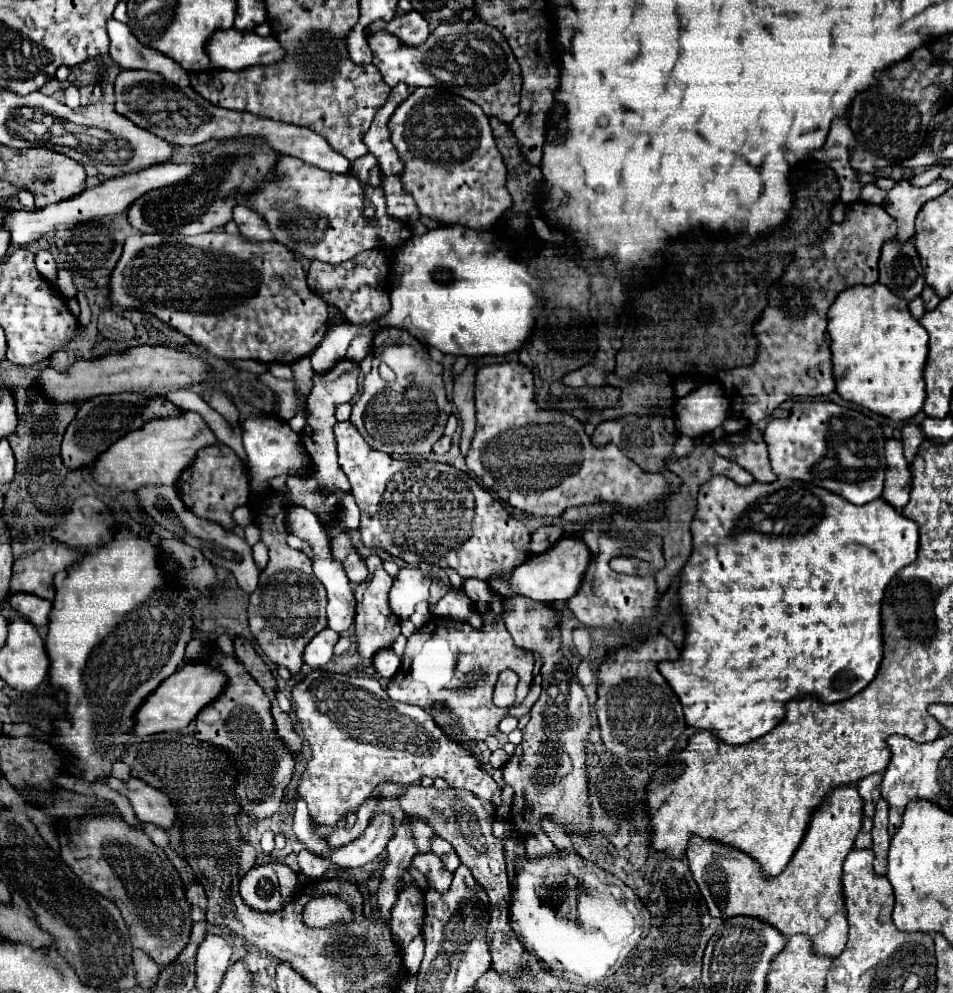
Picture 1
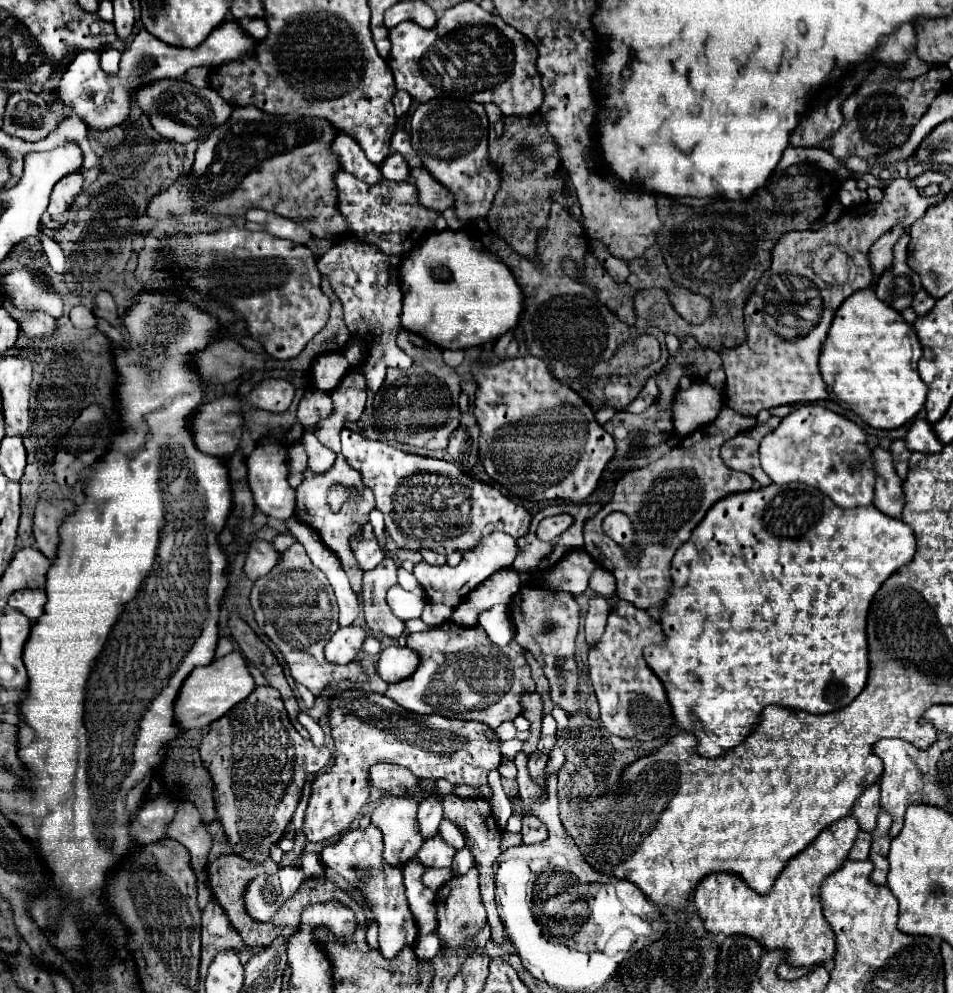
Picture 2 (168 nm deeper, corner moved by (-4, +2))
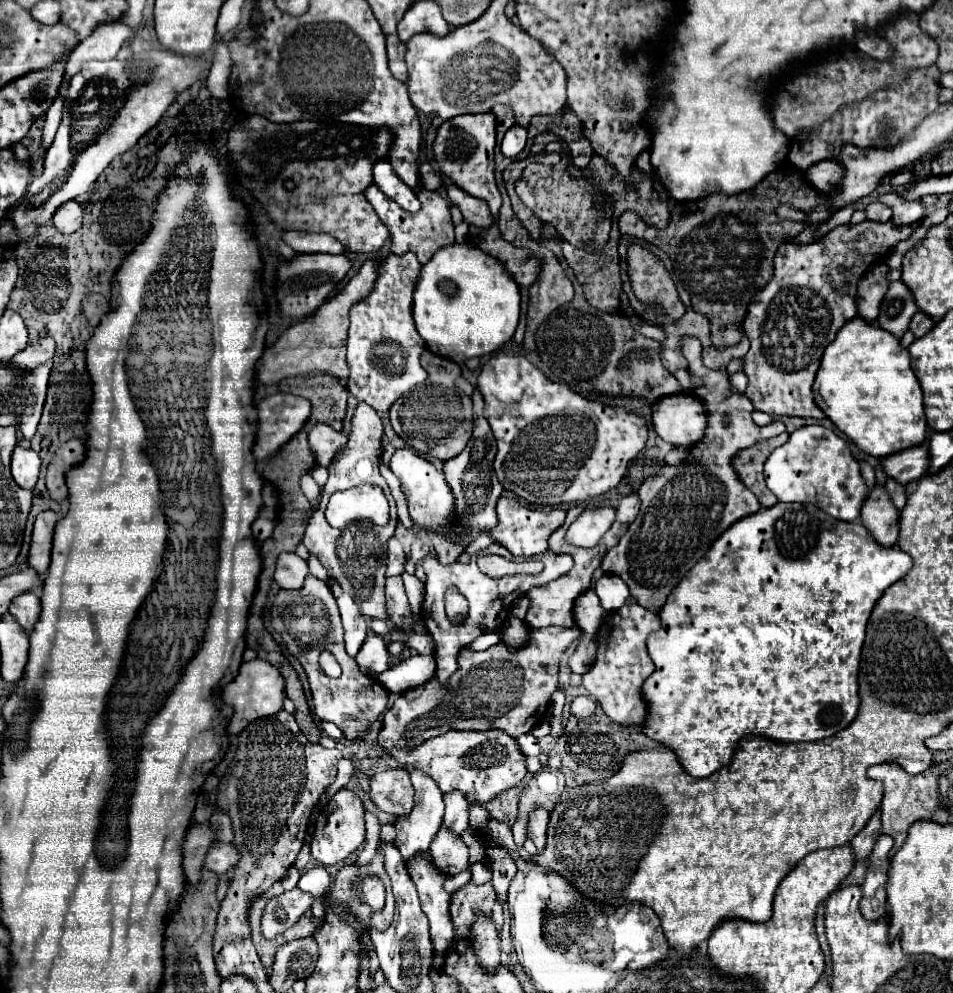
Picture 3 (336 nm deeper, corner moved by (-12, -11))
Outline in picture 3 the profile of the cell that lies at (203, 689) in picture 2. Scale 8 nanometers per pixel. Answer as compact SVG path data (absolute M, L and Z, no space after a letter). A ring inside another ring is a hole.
M255 658L251 662L243 662L239 676L223 688L223 700L233 706L233 718L227 726L229 734L239 734L249 722L257 718L267 718L277 714L283 708L285 700L285 682L283 676L279 674L279 668L271 666L267 660Z

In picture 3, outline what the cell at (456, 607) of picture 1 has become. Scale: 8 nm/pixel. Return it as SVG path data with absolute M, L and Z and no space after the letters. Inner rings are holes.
M509 616L505 628L501 630L501 636L505 644L509 644L511 648L519 648L527 642L527 626L523 628L523 622L519 618Z

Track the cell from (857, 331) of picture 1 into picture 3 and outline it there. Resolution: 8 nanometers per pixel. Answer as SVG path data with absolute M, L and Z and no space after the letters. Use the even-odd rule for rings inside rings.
M853 318L839 330L835 342L827 346L823 354L823 362L817 370L813 384L817 398L817 406L825 412L825 416L847 436L853 444L875 458L885 458L889 454L921 446L925 440L925 414L923 414L923 394L919 380L911 370L911 356L905 348L901 348L899 340L877 324L867 324L863 318Z

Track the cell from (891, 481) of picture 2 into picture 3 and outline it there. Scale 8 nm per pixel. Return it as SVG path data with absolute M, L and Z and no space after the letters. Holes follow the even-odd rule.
M875 486L871 496L863 502L863 510L859 518L863 520L863 526L871 530L871 536L875 538L875 542L883 546L897 544L899 512L889 500L883 486Z

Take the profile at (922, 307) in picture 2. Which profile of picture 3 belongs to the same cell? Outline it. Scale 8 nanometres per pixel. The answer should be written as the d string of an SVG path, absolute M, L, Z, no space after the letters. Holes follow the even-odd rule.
M917 312L917 314L911 318L909 330L913 332L913 336L915 336L915 338L921 338L921 336L925 336L925 334L927 334L931 328L933 328L933 320L931 320L927 314L923 314L923 312Z

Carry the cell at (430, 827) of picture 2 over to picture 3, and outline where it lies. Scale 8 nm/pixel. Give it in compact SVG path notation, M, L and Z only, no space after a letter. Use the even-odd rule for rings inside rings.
M453 790L453 792L447 792L445 794L445 818L443 818L443 824L455 832L455 834L461 834L469 828L469 800L459 794L459 790Z

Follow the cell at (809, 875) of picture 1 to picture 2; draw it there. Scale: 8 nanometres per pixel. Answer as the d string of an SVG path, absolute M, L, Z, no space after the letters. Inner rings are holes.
M849 813L849 817L841 817L839 821L825 827L809 847L805 847L799 855L795 855L787 863L787 867L777 877L773 889L767 895L759 895L757 891L753 891L735 873L719 871L719 873L711 873L711 875L703 877L699 881L699 885L695 887L695 901L697 901L697 907L699 907L699 915L703 917L703 921L707 925L707 931L725 933L725 935L743 933L743 935L755 937L767 949L787 949L789 951L787 963L791 963L795 967L829 963L831 957L835 957L835 935L831 933L831 925L827 925L827 921L823 921L823 909L819 909L819 885L831 873L835 873L835 869L839 869L839 865L843 865L843 861L847 861L857 833L859 833L859 823L855 821L855 817L851 813Z

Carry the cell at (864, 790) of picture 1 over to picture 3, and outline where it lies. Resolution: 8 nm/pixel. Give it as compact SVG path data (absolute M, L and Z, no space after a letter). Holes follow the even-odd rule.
M875 812L871 816L871 820L865 824L865 828L851 842L851 848L853 848L853 854L857 860L867 858L871 854L873 844L879 838L879 834L881 834L881 816L879 816L879 812Z

